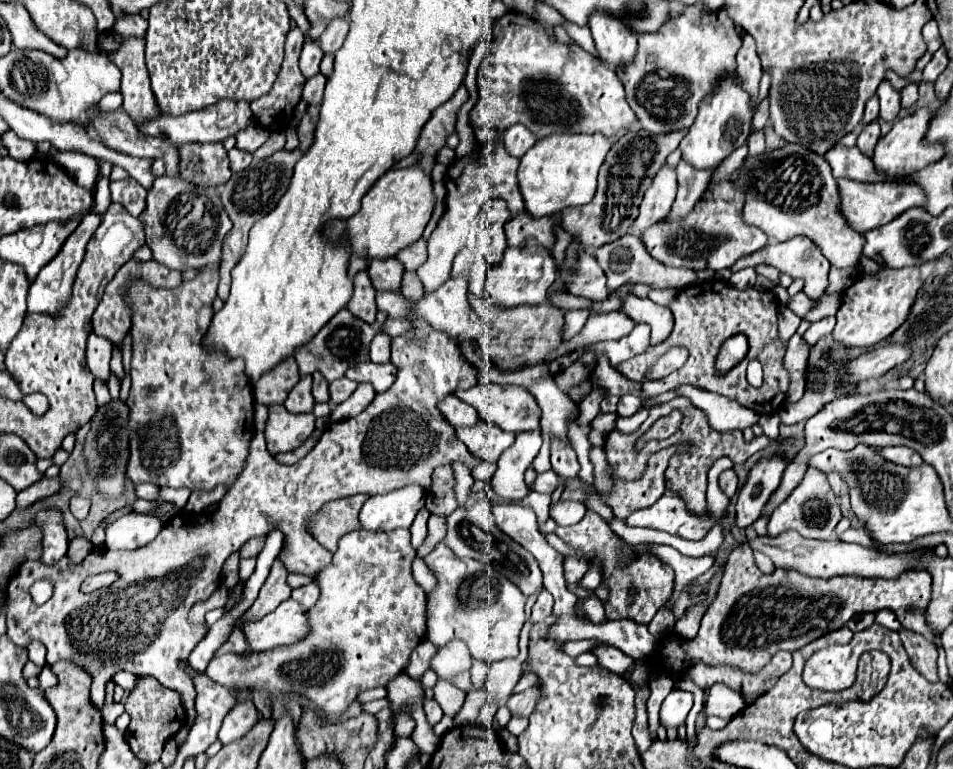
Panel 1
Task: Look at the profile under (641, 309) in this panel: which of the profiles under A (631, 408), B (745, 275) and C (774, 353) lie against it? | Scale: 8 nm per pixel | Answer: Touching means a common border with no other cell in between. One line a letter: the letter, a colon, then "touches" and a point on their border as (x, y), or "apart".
A: apart
B: apart
C: touches (670, 331)

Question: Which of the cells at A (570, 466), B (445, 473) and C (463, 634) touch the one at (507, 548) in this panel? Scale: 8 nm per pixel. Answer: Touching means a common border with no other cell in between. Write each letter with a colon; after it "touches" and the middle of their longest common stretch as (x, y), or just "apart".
A: apart
B: touches (452, 511)
C: touches (488, 567)

